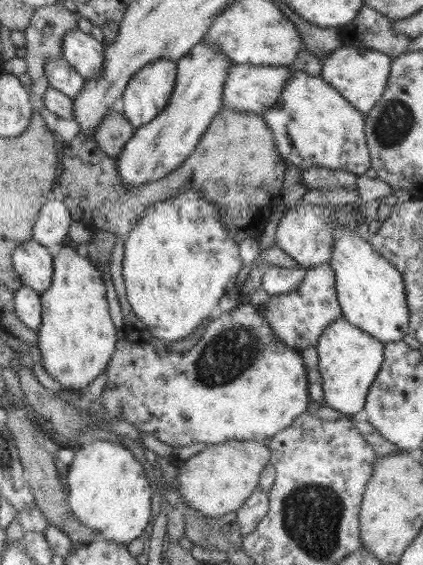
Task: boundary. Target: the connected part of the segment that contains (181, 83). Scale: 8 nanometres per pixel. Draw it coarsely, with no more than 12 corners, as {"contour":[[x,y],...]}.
{"contour":[[203,41],[177,61],[155,119],[116,158],[123,185],[192,155],[232,66]]}

